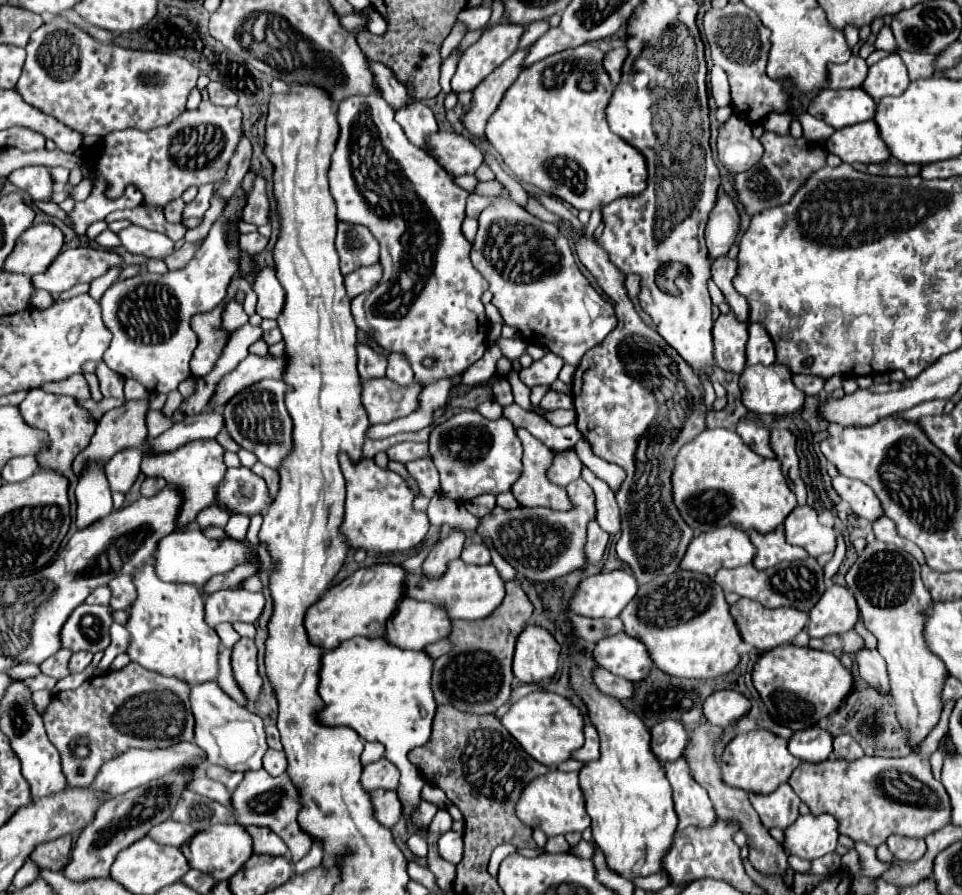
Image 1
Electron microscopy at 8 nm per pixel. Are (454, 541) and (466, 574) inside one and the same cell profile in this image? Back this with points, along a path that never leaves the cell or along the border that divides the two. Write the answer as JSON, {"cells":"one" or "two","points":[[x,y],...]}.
{"cells":"two","points":[[421,572],[422,574],[426,574],[428,578],[436,580],[436,578],[443,577],[443,575],[447,572],[449,563],[451,561],[460,558]]}

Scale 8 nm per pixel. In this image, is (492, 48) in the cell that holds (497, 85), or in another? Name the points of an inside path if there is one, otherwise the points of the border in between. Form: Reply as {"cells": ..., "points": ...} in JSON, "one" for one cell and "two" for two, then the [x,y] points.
{"cells":"two","points":[[473,92],[477,85],[483,82],[483,79],[486,79],[509,57],[512,57],[518,49]]}

